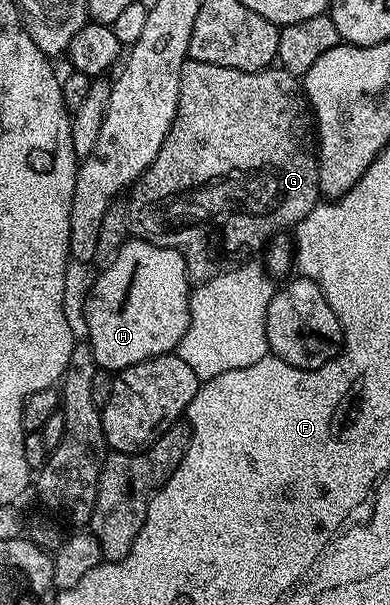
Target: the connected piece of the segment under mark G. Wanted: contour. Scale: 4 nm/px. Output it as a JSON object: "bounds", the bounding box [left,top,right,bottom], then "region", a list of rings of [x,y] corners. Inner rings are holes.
{"bounds":[126,62,319,283],"region":[[[204,62],[183,63],[181,80],[179,81],[179,99],[177,112],[173,124],[169,128],[169,136],[165,136],[165,144],[161,144],[161,152],[157,152],[157,160],[149,164],[146,172],[140,176],[138,182],[130,187],[131,202],[126,203],[127,221],[130,222],[130,233],[137,238],[144,238],[165,248],[173,248],[185,260],[187,273],[196,283],[207,282],[226,270],[246,263],[253,254],[257,255],[267,246],[269,239],[276,232],[286,231],[294,227],[306,216],[314,206],[319,205],[319,156],[317,153],[317,127],[313,121],[311,107],[307,95],[303,92],[300,79],[282,68],[268,68],[265,70],[234,70],[217,64]]]}

